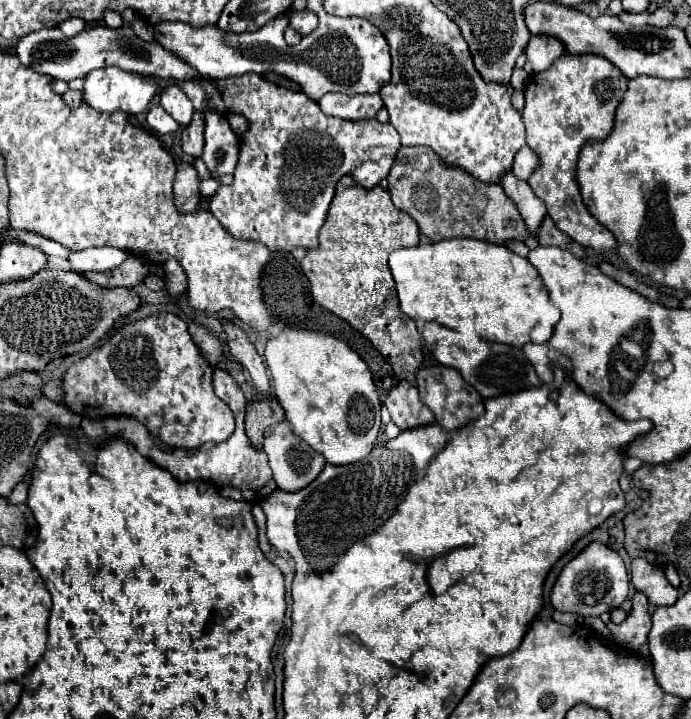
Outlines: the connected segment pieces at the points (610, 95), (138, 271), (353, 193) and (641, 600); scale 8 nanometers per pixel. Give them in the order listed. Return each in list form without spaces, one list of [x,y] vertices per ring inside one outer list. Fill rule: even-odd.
[[[562,54],[546,72],[528,78],[524,96],[526,106],[522,120],[526,126],[526,142],[540,158],[540,166],[530,176],[528,184],[544,200],[548,216],[572,240],[594,248],[596,252],[614,250],[612,232],[602,228],[598,220],[586,212],[580,188],[574,180],[576,160],[588,140],[598,140],[610,134],[614,112],[628,86],[628,78],[604,56],[598,54]]]
[[[130,256],[126,258],[118,268],[110,270],[110,272],[86,272],[84,276],[92,282],[98,282],[98,286],[104,288],[114,288],[114,286],[138,286],[144,282],[144,278],[148,276],[148,264],[138,258],[138,256]]]
[[[344,176],[336,186],[336,196],[320,230],[320,246],[302,260],[314,302],[364,334],[392,364],[394,374],[412,384],[416,384],[416,372],[424,360],[422,336],[416,330],[416,322],[398,308],[388,256],[398,248],[418,246],[418,242],[418,224],[392,204],[388,190],[382,186],[372,190],[358,188],[350,176]]]
[[[642,592],[634,594],[634,606],[630,610],[630,614],[626,616],[626,620],[622,624],[606,624],[612,638],[630,650],[638,650],[646,640],[648,640],[648,632],[652,628],[650,622],[650,612],[648,612],[648,598]]]

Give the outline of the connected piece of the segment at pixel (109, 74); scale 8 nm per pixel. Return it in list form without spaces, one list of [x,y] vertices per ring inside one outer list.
[[[104,68],[104,70],[88,72],[84,76],[82,102],[98,112],[122,110],[126,114],[140,114],[148,110],[148,104],[156,92],[162,92],[162,88],[158,88],[154,80],[138,80],[138,76],[130,76],[130,72],[122,72],[118,68]]]

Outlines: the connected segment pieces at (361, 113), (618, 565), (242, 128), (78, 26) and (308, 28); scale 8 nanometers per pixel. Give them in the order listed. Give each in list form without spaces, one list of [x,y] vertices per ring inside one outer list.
[[[326,94],[320,100],[322,112],[328,116],[338,116],[344,120],[372,120],[382,108],[382,98],[374,96],[342,96],[342,94]]]
[[[592,542],[564,566],[562,574],[554,584],[550,600],[552,606],[562,612],[574,612],[580,616],[600,616],[602,612],[610,612],[610,608],[618,608],[626,600],[628,588],[630,576],[624,566],[624,560],[606,544]]]
[[[230,114],[228,120],[230,120],[232,130],[234,130],[238,136],[242,136],[242,134],[248,130],[248,120],[246,120],[244,116],[240,116],[240,114]]]
[[[69,18],[60,24],[59,29],[62,30],[68,38],[74,37],[82,32],[86,27],[86,23],[80,18]]]
[[[310,10],[292,12],[292,14],[290,14],[290,26],[292,26],[298,34],[306,36],[306,34],[310,34],[310,32],[318,26],[318,16],[316,16],[314,12],[310,12]]]

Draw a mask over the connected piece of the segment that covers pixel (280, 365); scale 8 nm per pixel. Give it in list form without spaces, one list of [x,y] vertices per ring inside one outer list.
[[[287,326],[266,344],[272,388],[296,436],[320,452],[328,464],[346,466],[368,456],[380,432],[380,400],[364,360],[344,342]]]

